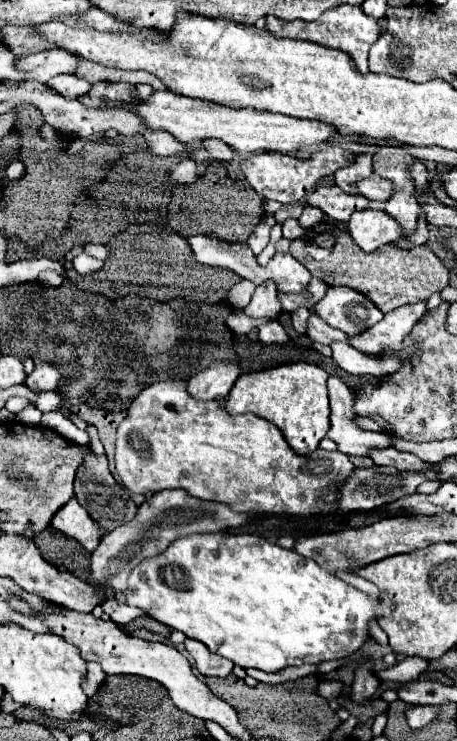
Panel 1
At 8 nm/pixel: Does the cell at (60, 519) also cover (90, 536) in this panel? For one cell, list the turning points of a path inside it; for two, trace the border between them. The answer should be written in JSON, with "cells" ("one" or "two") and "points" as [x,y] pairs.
{"cells":"one","points":[[73,529]]}

